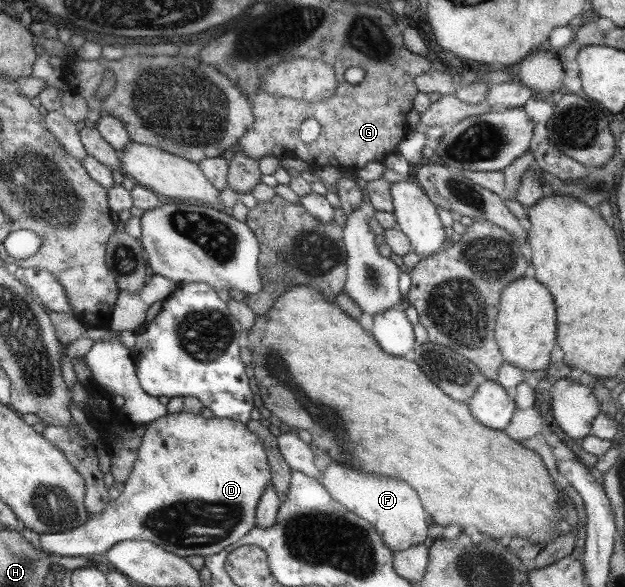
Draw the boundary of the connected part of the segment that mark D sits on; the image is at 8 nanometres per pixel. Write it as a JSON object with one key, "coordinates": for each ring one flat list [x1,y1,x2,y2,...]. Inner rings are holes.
{"coordinates":[[189,412,169,413,167,416,157,418,147,425,143,441,141,442,139,457,136,459,134,470,129,474,127,482,124,483,124,489,117,499,109,500,107,508,101,512,101,516,88,520,81,526,73,528,63,533,44,534,41,535,41,550,49,552,49,554,59,554,59,556,90,556,94,554,103,554,108,552,113,545,119,544,121,541,128,540,148,540,157,543,157,546,164,547,165,550,172,551,173,554,186,556,211,556,220,553,225,548,230,548,236,544,241,538,248,534,253,526,256,526,256,509,257,502,261,501,261,496,265,493,265,488,272,484,272,470,268,464,267,450,264,443,261,442,257,434,245,423,237,422,230,418,205,418,201,414,193,414]]}

